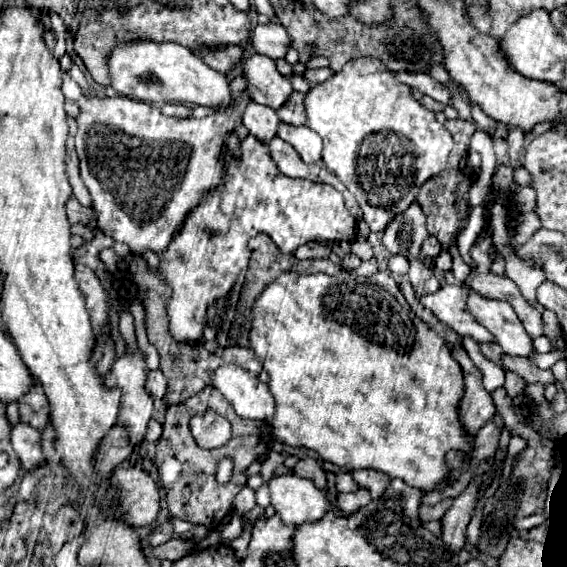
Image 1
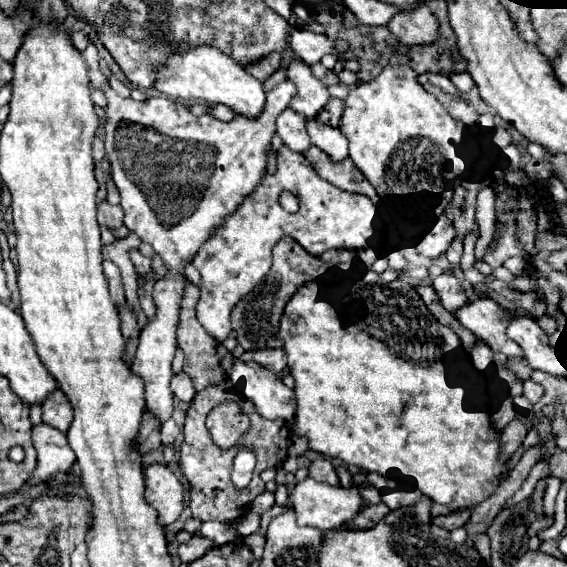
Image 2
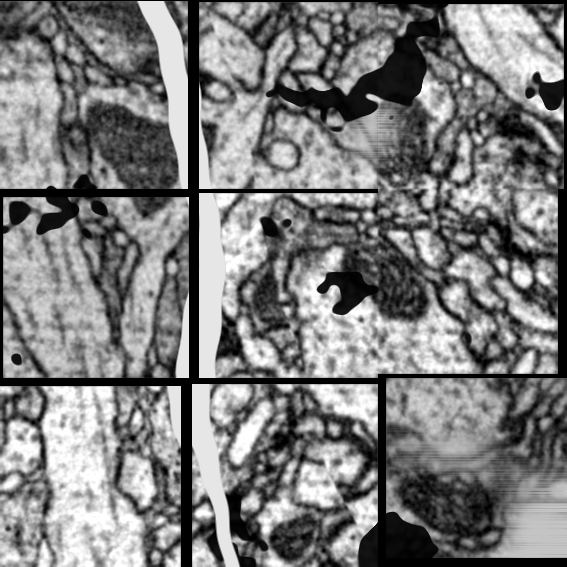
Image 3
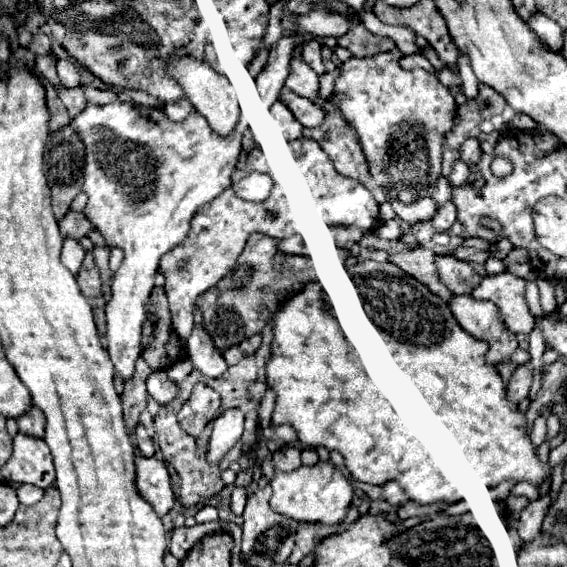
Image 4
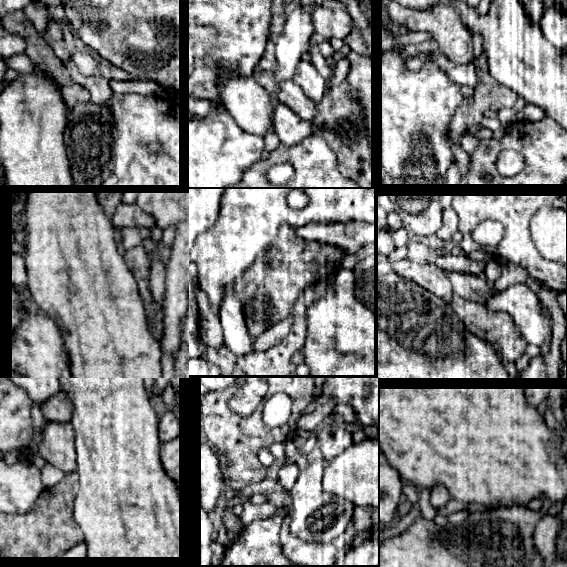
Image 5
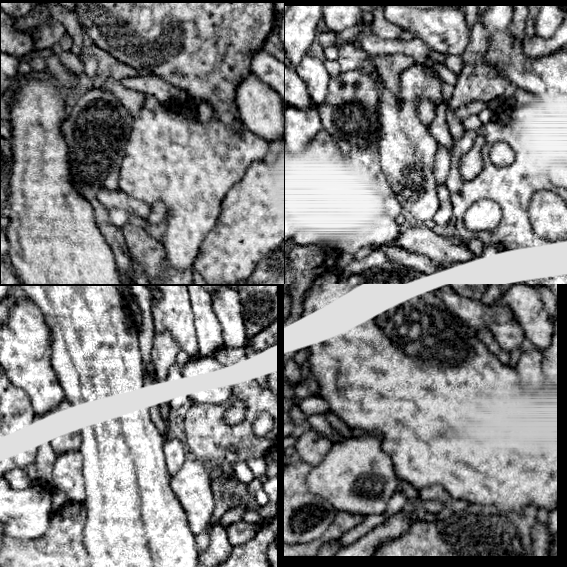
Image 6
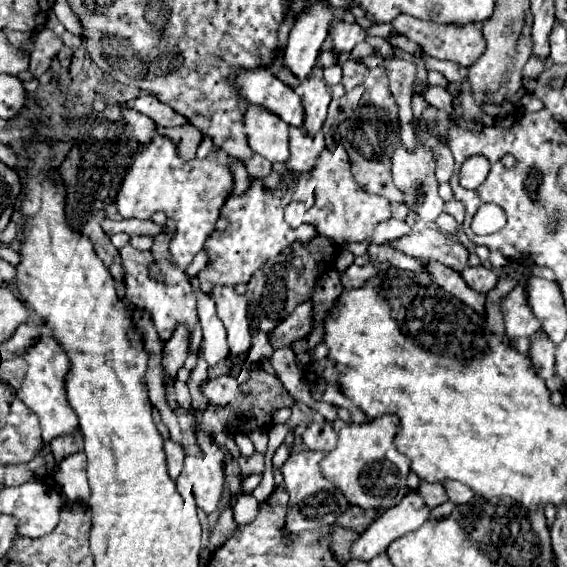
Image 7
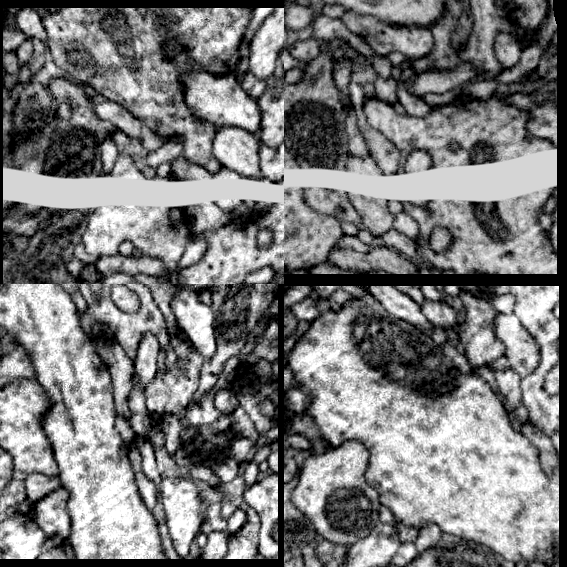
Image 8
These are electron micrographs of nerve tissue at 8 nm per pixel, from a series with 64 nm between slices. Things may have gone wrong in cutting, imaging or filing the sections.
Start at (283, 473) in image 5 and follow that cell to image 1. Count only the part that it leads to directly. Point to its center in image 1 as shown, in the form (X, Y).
(230, 530)

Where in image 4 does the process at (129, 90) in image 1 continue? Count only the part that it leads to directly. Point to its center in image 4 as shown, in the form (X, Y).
(216, 98)

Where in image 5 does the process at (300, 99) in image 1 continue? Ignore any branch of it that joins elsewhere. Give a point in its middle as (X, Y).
(343, 67)

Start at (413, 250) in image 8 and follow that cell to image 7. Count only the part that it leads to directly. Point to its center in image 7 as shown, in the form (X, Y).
(447, 224)

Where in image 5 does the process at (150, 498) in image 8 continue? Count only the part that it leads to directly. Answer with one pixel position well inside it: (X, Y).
(170, 426)

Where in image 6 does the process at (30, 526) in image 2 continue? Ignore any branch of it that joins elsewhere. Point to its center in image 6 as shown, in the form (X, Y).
(41, 565)

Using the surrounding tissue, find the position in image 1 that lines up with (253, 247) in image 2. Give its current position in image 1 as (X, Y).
(226, 247)

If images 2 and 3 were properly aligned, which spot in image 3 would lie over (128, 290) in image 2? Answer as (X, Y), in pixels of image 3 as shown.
(108, 276)

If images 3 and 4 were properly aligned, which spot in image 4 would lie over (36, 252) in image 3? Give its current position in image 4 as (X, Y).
(16, 267)

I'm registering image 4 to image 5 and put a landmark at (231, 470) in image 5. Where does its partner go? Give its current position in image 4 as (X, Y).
(187, 484)

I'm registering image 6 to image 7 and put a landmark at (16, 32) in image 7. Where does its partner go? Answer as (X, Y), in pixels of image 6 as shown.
(16, 16)

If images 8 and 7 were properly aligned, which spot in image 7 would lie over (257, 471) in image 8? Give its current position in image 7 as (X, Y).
(289, 444)

